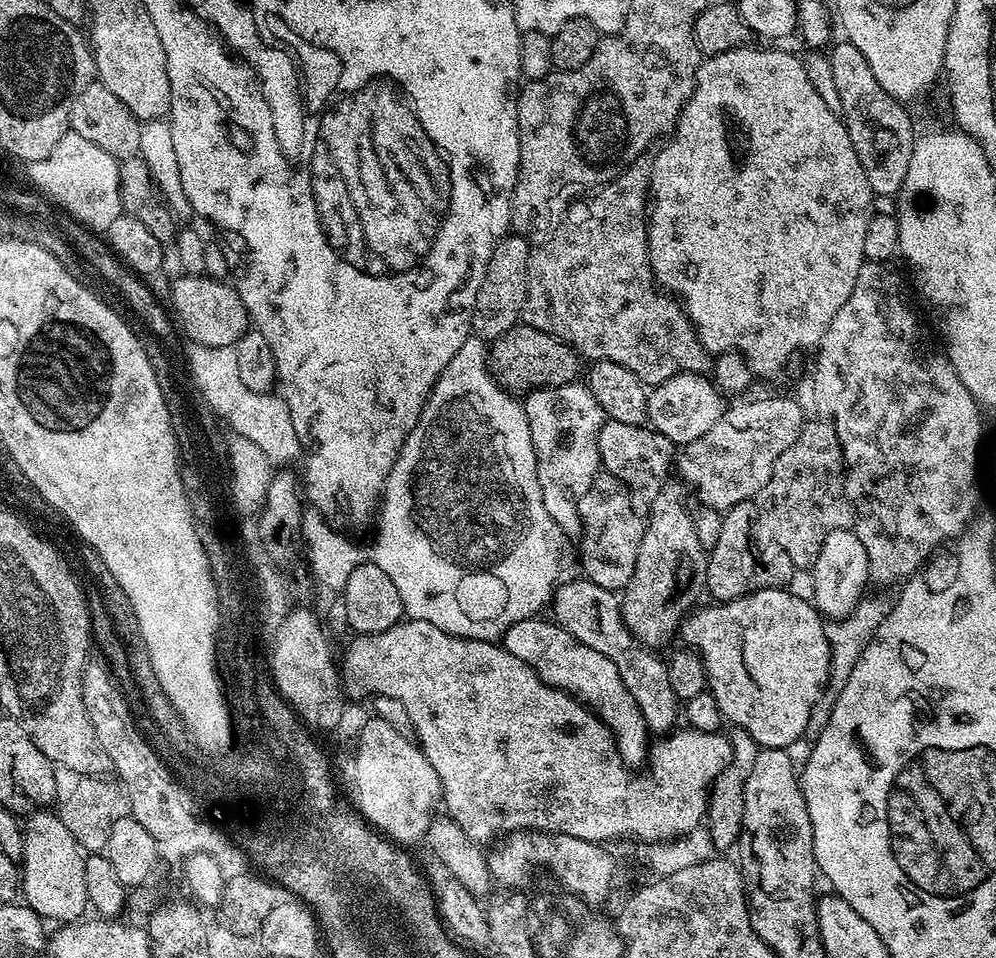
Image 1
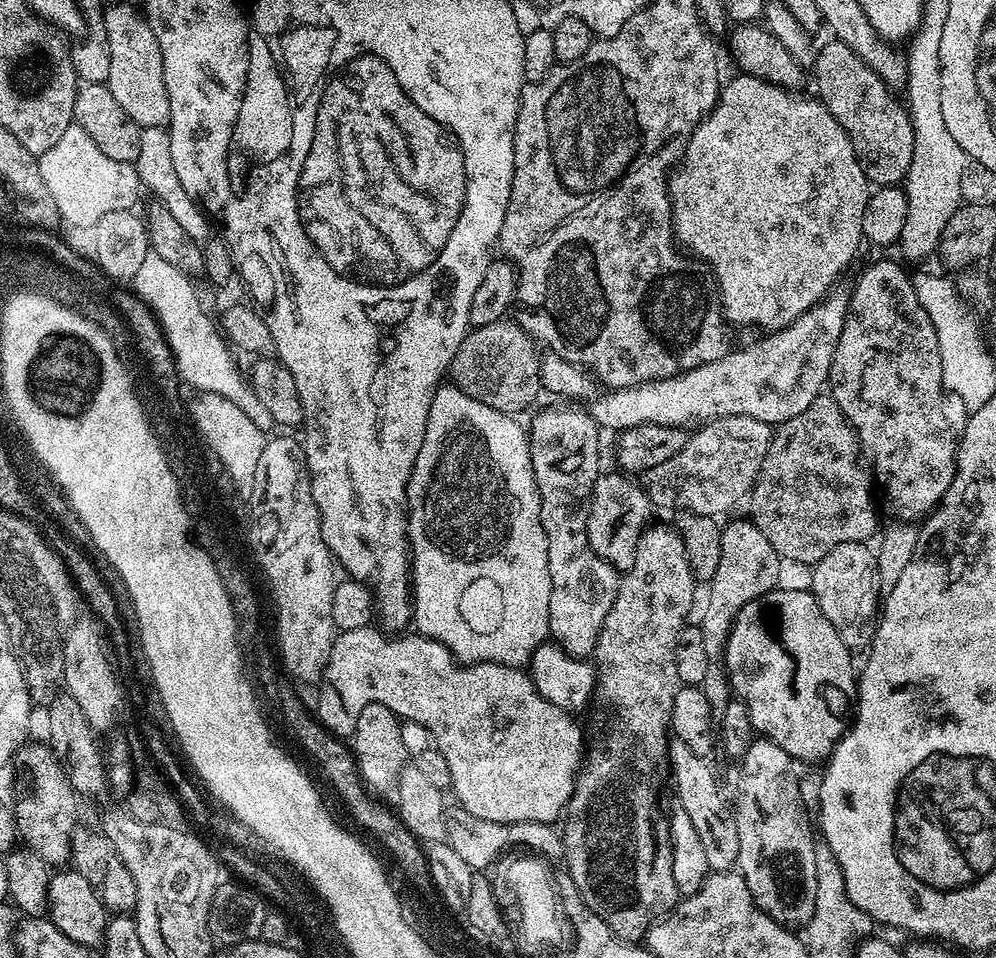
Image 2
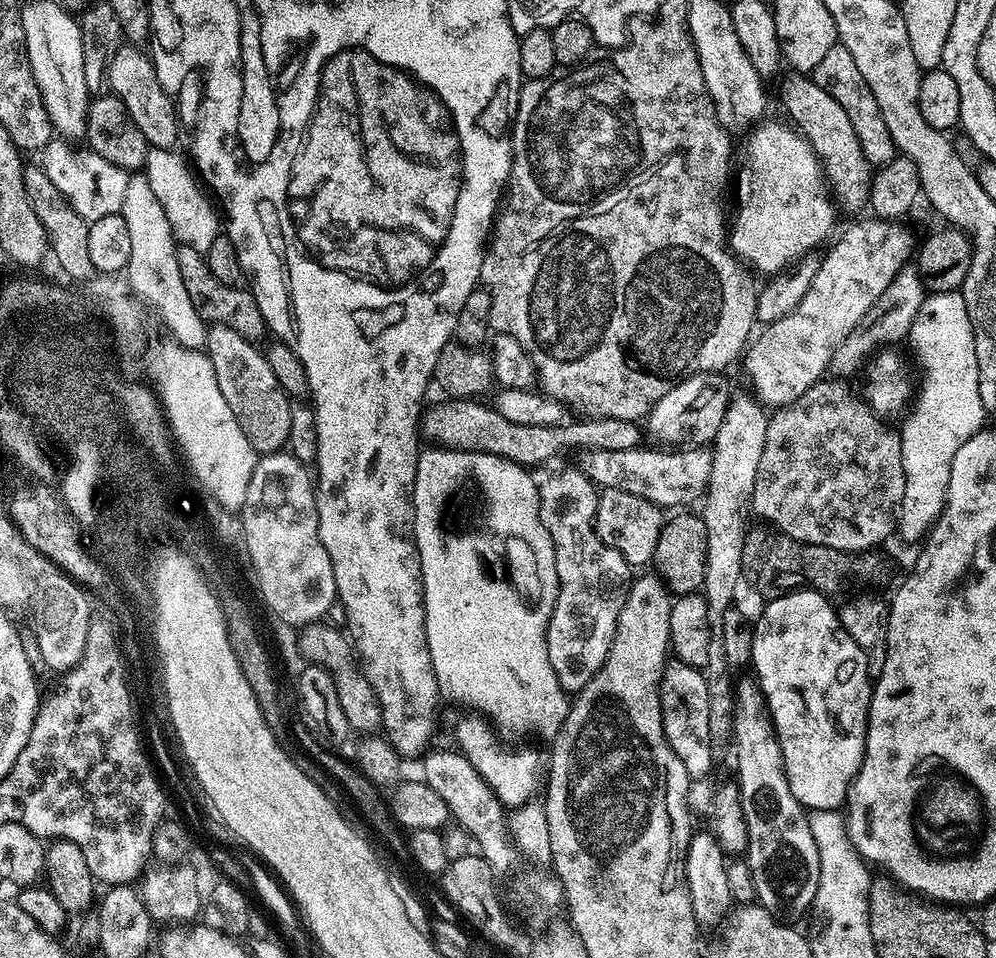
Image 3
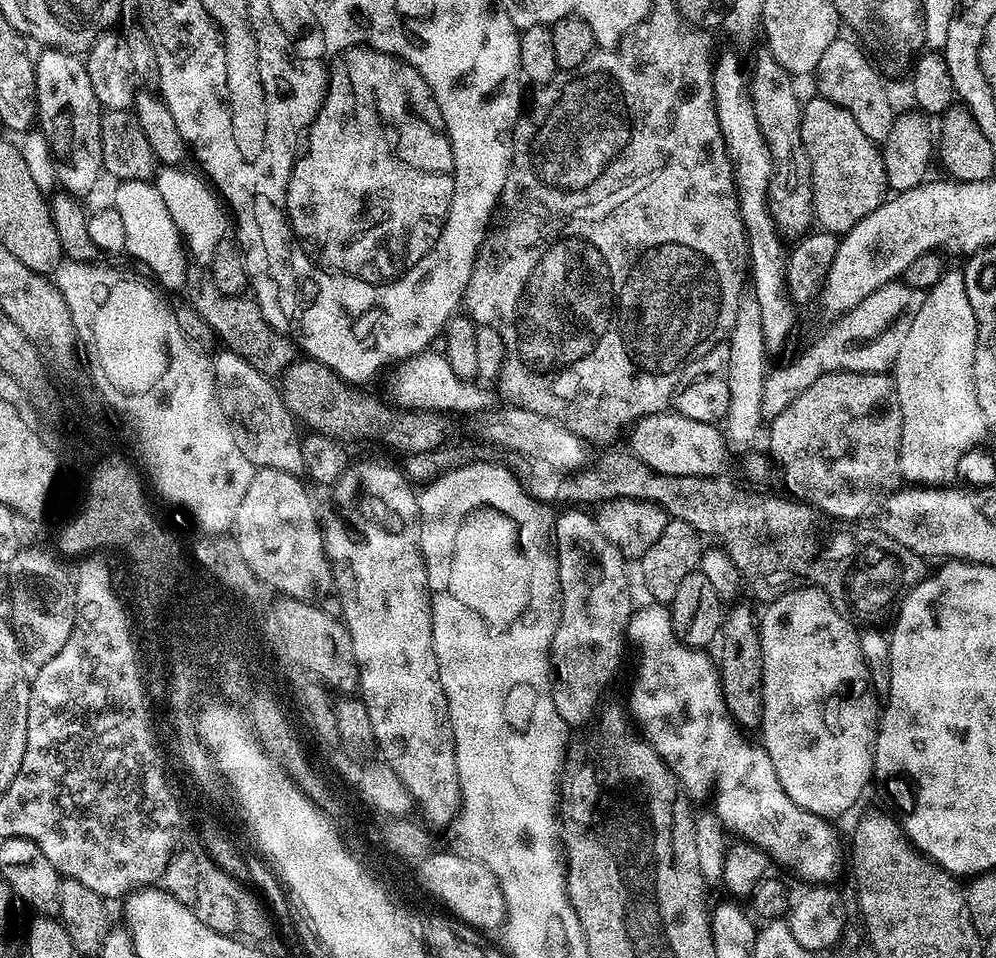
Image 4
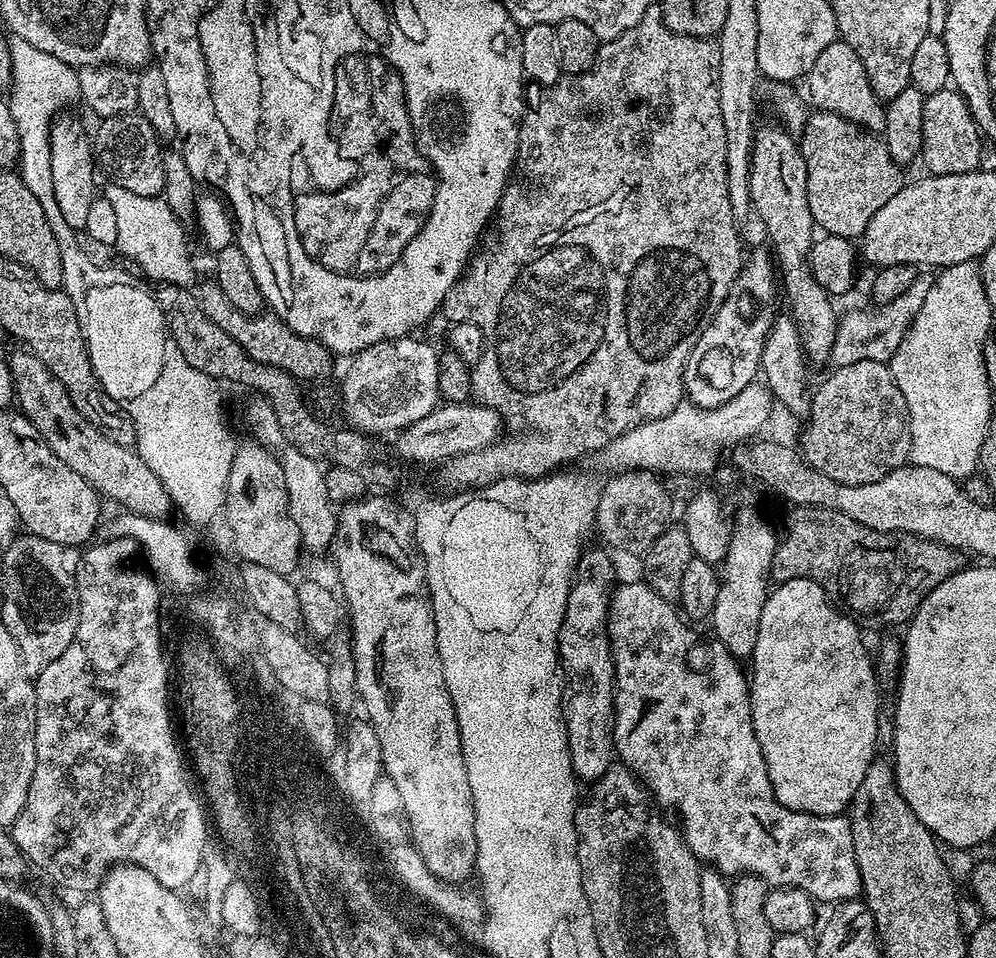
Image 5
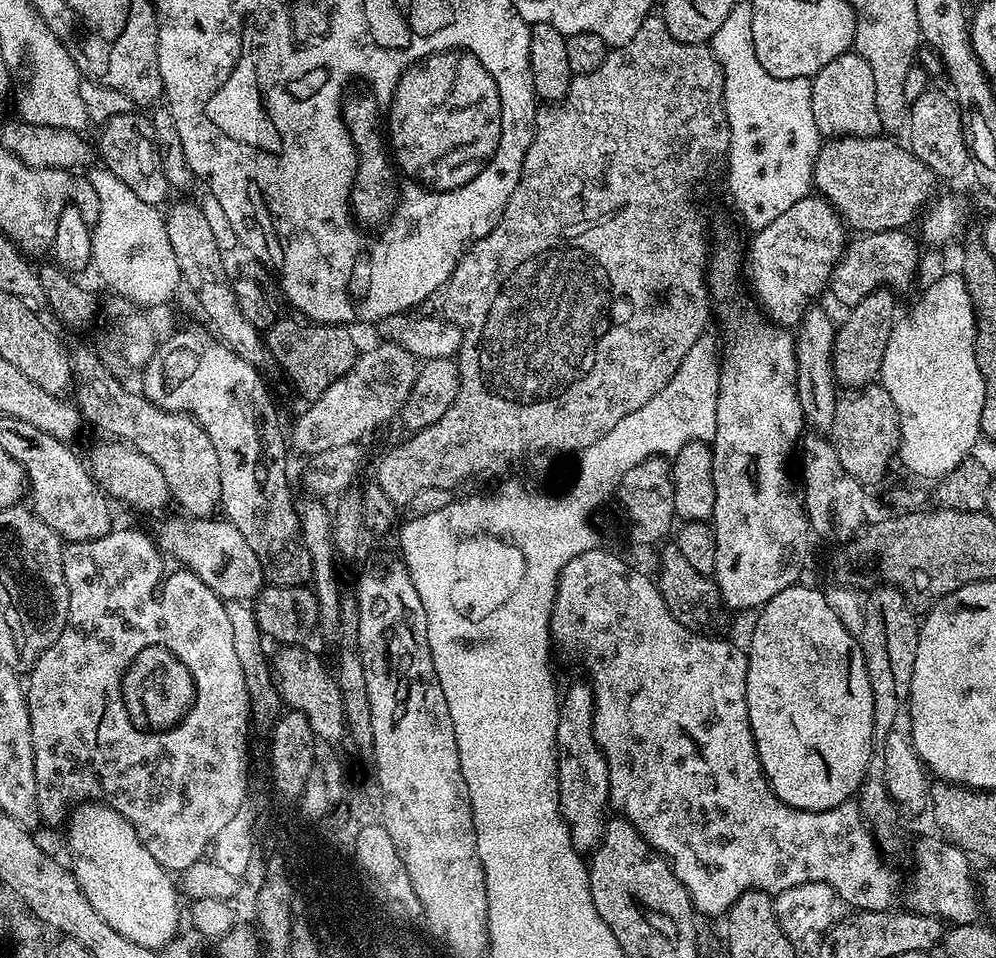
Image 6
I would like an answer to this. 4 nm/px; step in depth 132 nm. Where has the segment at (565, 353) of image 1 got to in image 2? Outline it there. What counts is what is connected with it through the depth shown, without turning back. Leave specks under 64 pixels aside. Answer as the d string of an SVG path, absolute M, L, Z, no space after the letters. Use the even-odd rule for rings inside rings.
M505 318L469 331L452 359L450 380L470 398L478 398L478 402L486 402L494 410L520 414L516 412L530 407L536 395L541 395L540 358L536 341L519 323Z

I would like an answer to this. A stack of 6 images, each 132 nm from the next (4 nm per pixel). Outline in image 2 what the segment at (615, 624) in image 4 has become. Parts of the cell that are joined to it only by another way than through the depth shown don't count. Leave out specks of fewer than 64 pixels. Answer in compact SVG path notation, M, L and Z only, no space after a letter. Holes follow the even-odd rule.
M580 406L564 407L568 408L548 408L533 418L532 434L530 432L532 469L540 495L540 517L548 543L548 561L552 575L548 630L551 639L569 654L588 658L596 651L602 622L606 622L606 614L610 614L610 606L614 606L621 577L617 568L601 558L588 541L588 501L592 499L592 487L602 475L599 456L601 429L591 411L584 409L583 412L580 409L583 407Z

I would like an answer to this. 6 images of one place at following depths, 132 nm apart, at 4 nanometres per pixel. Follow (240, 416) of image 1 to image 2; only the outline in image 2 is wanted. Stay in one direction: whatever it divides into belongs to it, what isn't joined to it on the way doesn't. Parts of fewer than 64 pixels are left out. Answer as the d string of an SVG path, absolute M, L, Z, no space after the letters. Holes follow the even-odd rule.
M149 251L142 262L134 281L134 291L150 306L150 310L158 318L164 331L166 342L174 354L174 372L181 381L185 380L197 393L213 392L234 402L265 433L271 433L274 425L266 406L258 402L258 394L254 394L251 383L240 373L236 365L233 349L227 339L218 331L217 325L204 313L200 305L200 296L196 293L193 281L182 270L170 266L158 254Z

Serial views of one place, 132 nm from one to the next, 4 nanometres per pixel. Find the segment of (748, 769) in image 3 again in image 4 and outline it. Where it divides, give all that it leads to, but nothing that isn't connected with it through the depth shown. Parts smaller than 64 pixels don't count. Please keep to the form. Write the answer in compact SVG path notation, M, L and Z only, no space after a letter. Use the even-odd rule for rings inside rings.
M737 603L736 610L729 611L720 633L710 645L710 655L716 661L720 674L720 689L728 715L741 729L759 729L764 714L764 687L762 686L762 642L752 612L746 605Z

